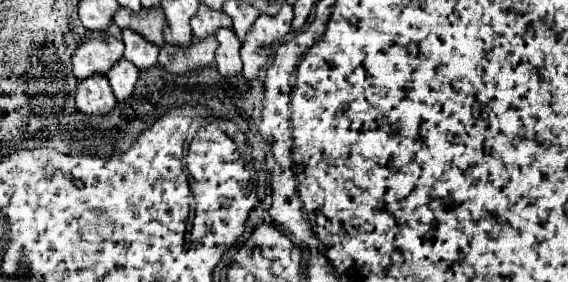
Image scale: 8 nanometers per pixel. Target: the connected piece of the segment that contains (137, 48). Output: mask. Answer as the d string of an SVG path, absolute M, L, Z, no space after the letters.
M123 29L123 43L125 43L125 57L133 61L139 69L149 69L157 65L159 45L153 45L133 29Z

